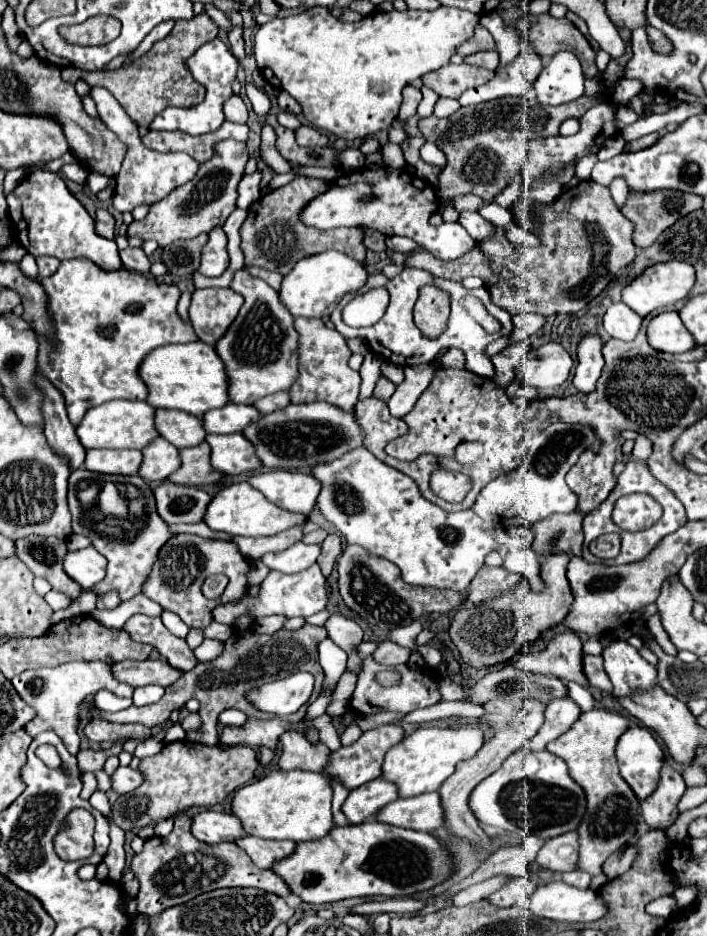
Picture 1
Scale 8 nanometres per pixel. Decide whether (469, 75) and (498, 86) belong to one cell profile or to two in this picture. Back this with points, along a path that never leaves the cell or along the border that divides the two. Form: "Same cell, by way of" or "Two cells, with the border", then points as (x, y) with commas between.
Two cells, with the border (458, 99), (468, 88), (483, 86), (490, 82), (495, 76), (495, 71)

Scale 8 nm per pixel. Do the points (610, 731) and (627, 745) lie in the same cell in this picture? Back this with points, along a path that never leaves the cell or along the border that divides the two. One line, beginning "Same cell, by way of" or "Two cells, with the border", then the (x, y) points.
Two cells, with the border (633, 723), (620, 736), (615, 747), (615, 753), (622, 778), (634, 791), (637, 801), (641, 803)

